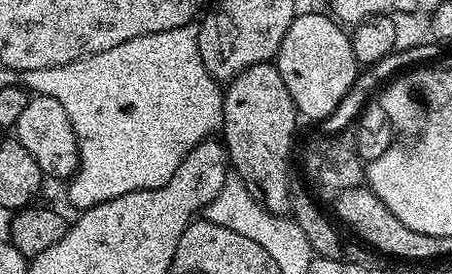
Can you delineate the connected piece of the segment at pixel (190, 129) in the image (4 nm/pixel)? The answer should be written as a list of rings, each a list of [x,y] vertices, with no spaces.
[[[190,23],[172,29],[171,31],[159,31],[158,33],[148,33],[135,39],[127,39],[127,43],[119,43],[119,47],[107,47],[107,51],[99,51],[91,54],[90,57],[80,57],[71,63],[63,63],[59,67],[47,67],[46,69],[31,69],[24,74],[23,85],[26,90],[36,91],[43,96],[50,96],[63,107],[67,119],[70,120],[71,127],[74,129],[74,135],[77,136],[78,155],[80,161],[77,170],[72,175],[69,185],[69,197],[73,200],[73,205],[77,211],[84,211],[95,207],[104,201],[115,199],[119,195],[127,195],[136,189],[158,189],[163,187],[175,175],[179,163],[185,161],[194,147],[206,139],[212,138],[213,133],[218,132],[221,125],[221,102],[223,100],[222,86],[210,75],[203,59],[199,55],[199,43],[197,42],[198,26]]]

